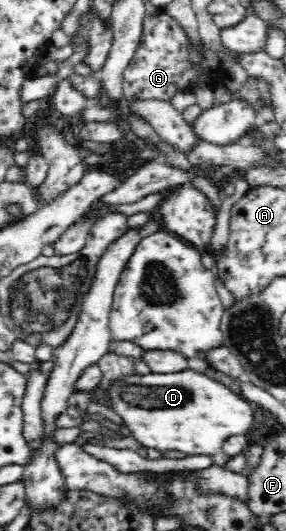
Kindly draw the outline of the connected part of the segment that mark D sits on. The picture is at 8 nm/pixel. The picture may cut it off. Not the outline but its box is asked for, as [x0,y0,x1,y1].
[108,369,255,468]

